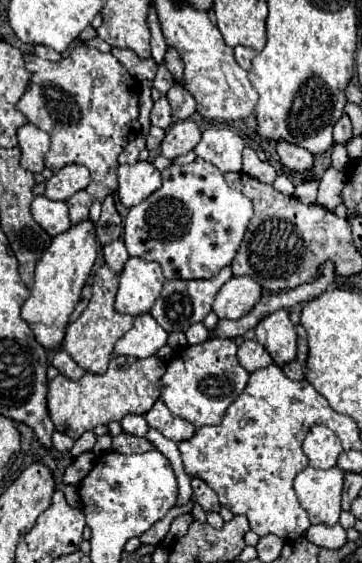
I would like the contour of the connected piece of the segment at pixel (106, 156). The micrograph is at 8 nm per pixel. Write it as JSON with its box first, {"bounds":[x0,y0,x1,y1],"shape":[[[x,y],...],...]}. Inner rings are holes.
{"bounds":[17,45,141,201],"shape":[[[77,45],[67,57],[59,59],[57,63],[45,61],[33,53],[23,55],[25,67],[31,71],[31,81],[27,91],[17,103],[17,109],[27,117],[29,123],[43,129],[51,137],[51,149],[45,155],[45,167],[57,173],[61,167],[79,163],[91,171],[91,183],[87,187],[89,195],[95,201],[103,201],[107,195],[117,191],[117,157],[123,147],[141,131],[139,123],[139,83],[129,75],[129,71],[111,55],[91,49],[87,45]],[[93,87],[99,87],[99,105],[93,103]]]}

